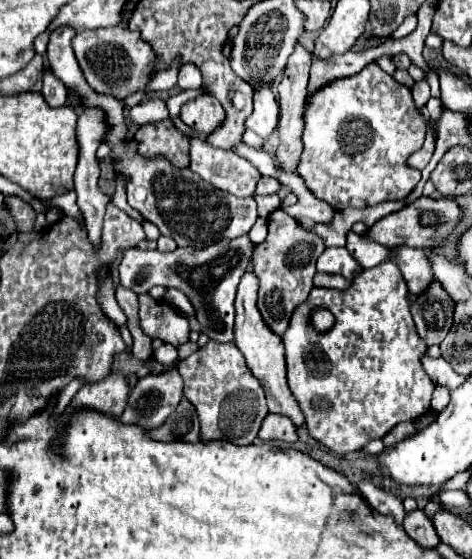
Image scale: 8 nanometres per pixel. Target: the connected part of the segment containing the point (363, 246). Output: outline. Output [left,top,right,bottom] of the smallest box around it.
[347,231,389,269]

